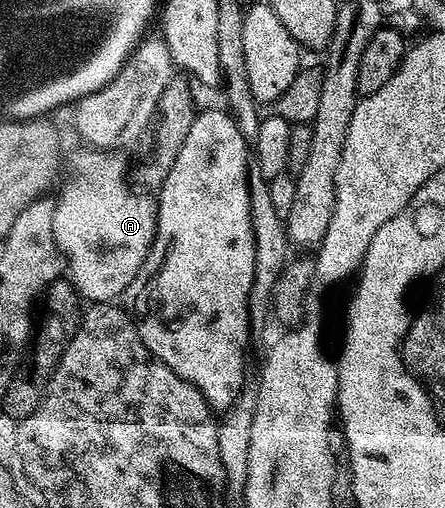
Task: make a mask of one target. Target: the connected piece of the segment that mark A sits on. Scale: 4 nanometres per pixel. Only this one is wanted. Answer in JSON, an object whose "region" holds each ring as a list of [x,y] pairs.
{"region":[[[90,147],[80,150],[80,153],[72,155],[71,174],[64,179],[59,198],[53,201],[53,235],[63,252],[69,280],[80,298],[87,303],[111,303],[119,299],[115,297],[121,296],[127,288],[130,290],[131,280],[140,276],[147,253],[155,241],[157,205],[146,192],[136,192],[133,188],[129,180],[129,165],[119,158],[122,156],[118,152]]]}

